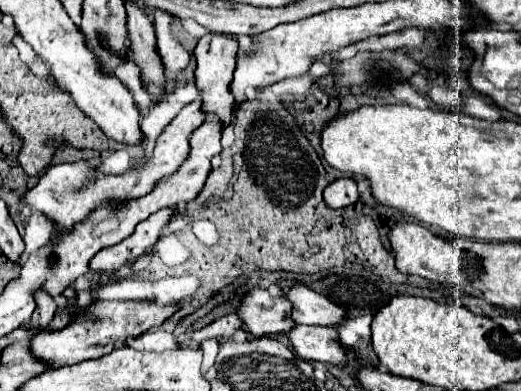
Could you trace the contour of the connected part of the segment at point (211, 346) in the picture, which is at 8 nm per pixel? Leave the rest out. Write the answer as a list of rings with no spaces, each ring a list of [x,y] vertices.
[[[206,339],[201,343],[203,349],[201,372],[203,375],[215,364],[219,346],[220,345],[216,339]]]

